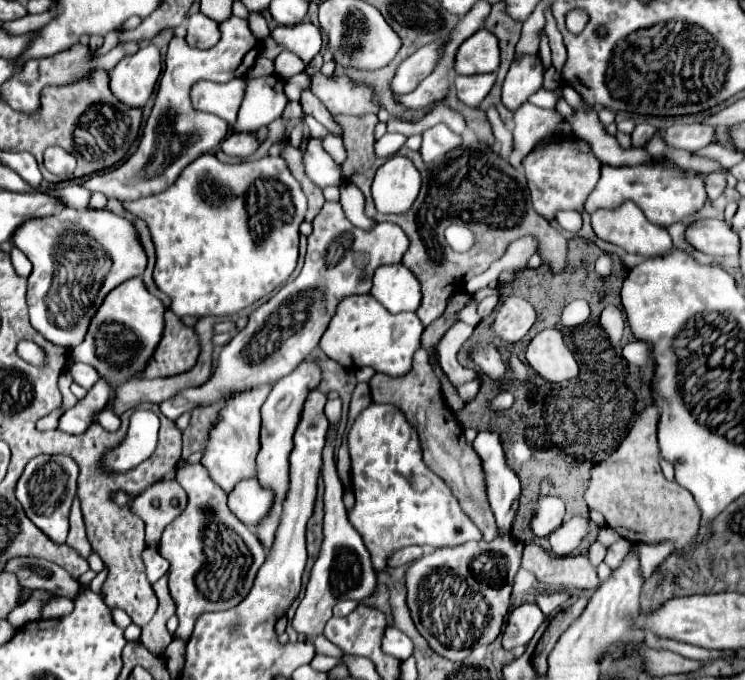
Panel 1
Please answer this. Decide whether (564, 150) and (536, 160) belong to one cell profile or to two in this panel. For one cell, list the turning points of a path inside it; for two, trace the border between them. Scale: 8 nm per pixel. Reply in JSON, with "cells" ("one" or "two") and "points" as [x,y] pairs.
{"cells":"one","points":[[550,155]]}

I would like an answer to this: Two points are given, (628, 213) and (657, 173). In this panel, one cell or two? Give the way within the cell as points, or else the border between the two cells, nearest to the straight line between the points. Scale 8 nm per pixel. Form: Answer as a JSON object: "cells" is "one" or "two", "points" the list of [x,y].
{"cells":"two","points":[[591,214],[599,209],[618,209],[624,202],[632,201],[635,205],[639,206],[639,209],[643,210],[645,217],[652,224],[666,228]]}

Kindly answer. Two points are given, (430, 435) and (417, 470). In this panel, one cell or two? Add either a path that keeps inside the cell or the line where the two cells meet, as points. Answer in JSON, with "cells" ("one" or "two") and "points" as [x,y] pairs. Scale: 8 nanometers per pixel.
{"cells":"two","points":[[373,402],[393,404],[416,427],[427,467],[430,467],[431,471],[434,471],[451,487],[463,511],[476,525]]}

